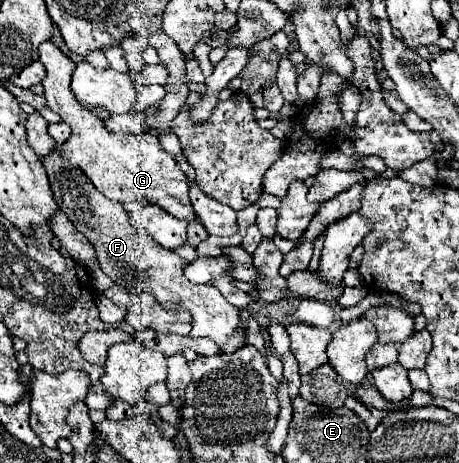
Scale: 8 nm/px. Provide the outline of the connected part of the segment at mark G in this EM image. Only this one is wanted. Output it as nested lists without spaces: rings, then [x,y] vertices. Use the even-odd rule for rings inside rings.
[[[53,41],[43,43],[39,47],[39,61],[45,65],[47,75],[41,81],[45,87],[47,107],[55,111],[61,121],[71,127],[71,137],[59,147],[59,153],[65,161],[79,167],[89,181],[107,198],[120,202],[129,213],[139,211],[145,205],[159,205],[181,221],[191,223],[195,219],[195,211],[189,203],[189,185],[185,181],[183,171],[175,163],[175,159],[161,147],[161,141],[153,133],[127,135],[127,133],[111,133],[103,127],[103,121],[93,113],[85,111],[71,93],[71,73],[75,63],[67,59]]]

